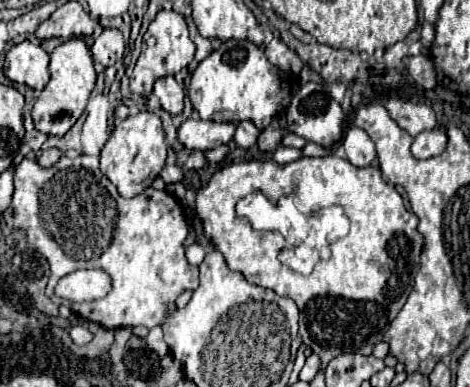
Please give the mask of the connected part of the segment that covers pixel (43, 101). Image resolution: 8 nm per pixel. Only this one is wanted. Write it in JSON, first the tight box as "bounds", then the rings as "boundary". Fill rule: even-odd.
{"bounds":[31,38,95,136],"boundary":[[[71,38],[71,40],[63,42],[61,46],[57,46],[51,52],[49,58],[51,58],[49,60],[51,80],[43,88],[39,98],[35,100],[31,116],[33,116],[33,124],[37,130],[55,134],[55,136],[63,136],[77,122],[77,118],[83,114],[83,110],[87,106],[89,94],[95,86],[95,70],[93,70],[91,54],[81,38]]]}

